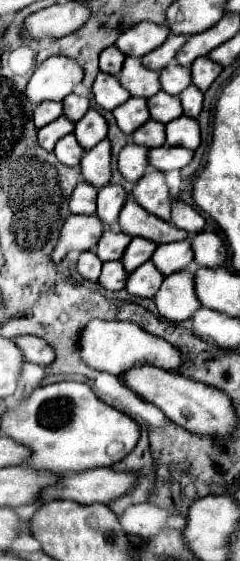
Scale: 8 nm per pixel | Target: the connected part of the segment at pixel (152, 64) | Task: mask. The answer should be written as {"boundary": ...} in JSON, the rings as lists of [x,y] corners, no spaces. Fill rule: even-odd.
{"boundary":[[[169,35],[165,39],[165,43],[157,49],[153,49],[151,53],[147,53],[141,63],[147,67],[147,69],[153,69],[153,71],[161,71],[163,67],[167,67],[173,59],[175,59],[175,53],[181,49],[181,45],[187,41],[187,37],[183,35]]]}

